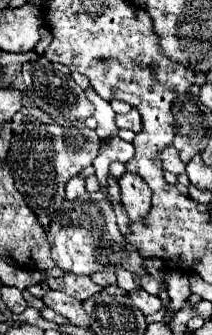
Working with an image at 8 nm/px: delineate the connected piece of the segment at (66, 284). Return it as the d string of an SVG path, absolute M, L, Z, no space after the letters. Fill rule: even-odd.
M64 273L58 279L56 277L48 277L46 283L48 283L50 289L62 291L62 293L66 293L66 295L78 299L78 301L84 301L84 299L96 295L102 289L100 285L92 283L90 277L86 277L86 275L72 275L72 273Z

